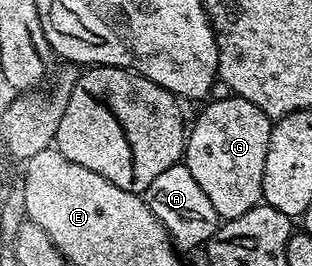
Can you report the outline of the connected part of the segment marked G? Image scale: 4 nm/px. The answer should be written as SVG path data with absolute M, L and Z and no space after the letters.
M224 94L221 100L211 100L203 105L205 108L197 114L196 121L193 124L191 121L187 129L182 162L188 167L190 174L194 174L194 182L202 186L206 198L210 198L221 221L233 220L238 218L238 214L246 214L246 210L261 203L266 150L270 142L273 121L265 112L258 110L254 102L246 102L246 98L241 96Z

